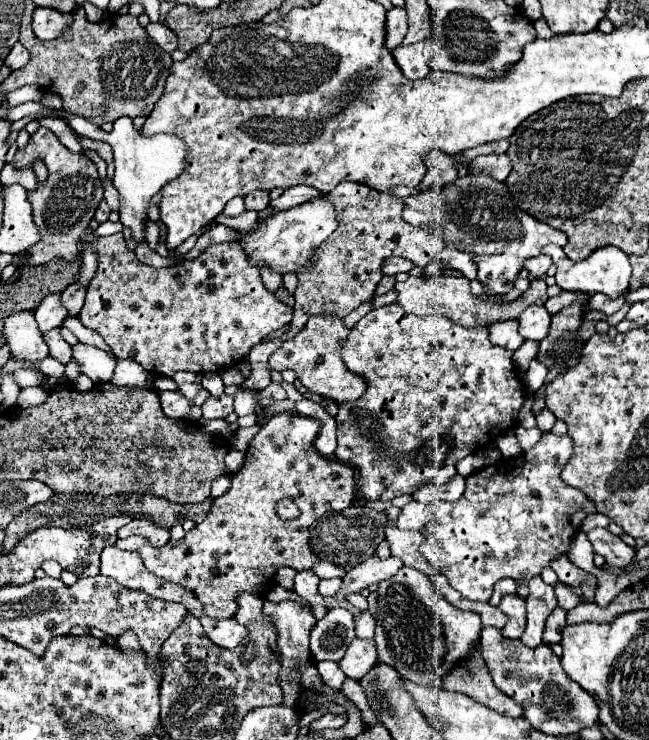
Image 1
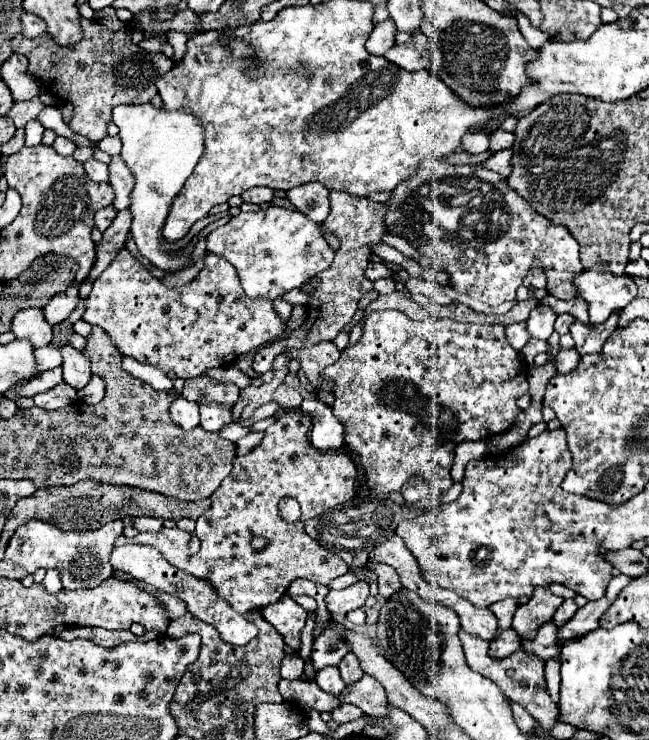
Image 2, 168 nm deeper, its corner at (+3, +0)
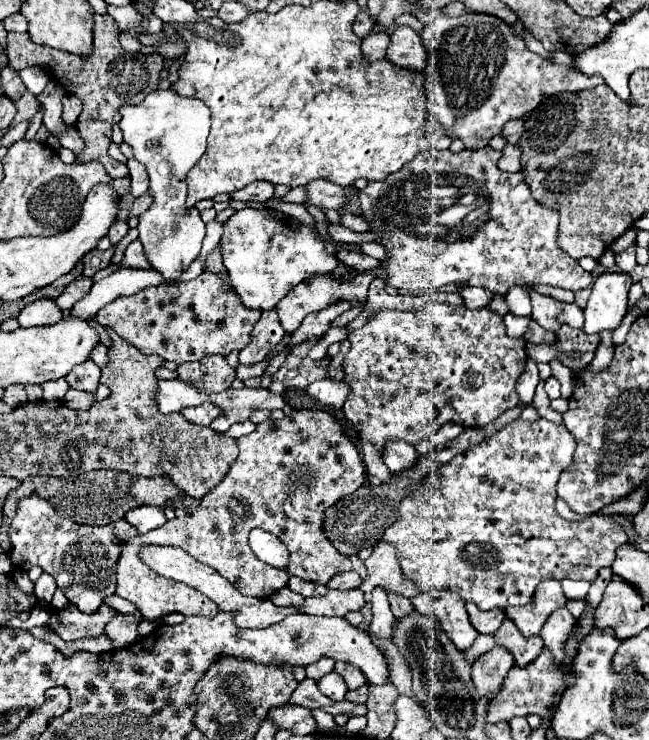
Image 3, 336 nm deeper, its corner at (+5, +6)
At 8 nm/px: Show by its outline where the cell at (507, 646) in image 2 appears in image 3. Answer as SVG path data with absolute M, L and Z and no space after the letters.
M493 648L473 664L473 684L481 698L495 698L503 688L507 672L513 668L513 656L507 650Z

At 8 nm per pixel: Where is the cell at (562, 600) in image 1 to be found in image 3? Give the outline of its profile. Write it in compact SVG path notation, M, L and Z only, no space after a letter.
M561 608L561 610L555 610L547 618L545 626L539 632L539 636L545 642L545 648L553 654L553 664L555 666L561 666L561 662L563 662L563 656L565 656L563 646L565 646L569 634L571 634L573 626L575 626L575 618L569 614L567 608Z

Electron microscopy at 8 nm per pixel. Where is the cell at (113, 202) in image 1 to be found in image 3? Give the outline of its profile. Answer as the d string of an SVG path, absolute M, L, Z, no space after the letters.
M65 124L65 130L61 134L57 134L57 140L63 148L69 148L71 152L79 152L81 148L85 148L83 144L83 138L79 136L79 130L75 124Z

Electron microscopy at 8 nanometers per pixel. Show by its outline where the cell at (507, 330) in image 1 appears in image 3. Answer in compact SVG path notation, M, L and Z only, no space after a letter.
M507 314L505 316L505 326L507 326L507 334L509 338L523 338L523 332L527 330L531 318L529 316L515 316L515 314Z

